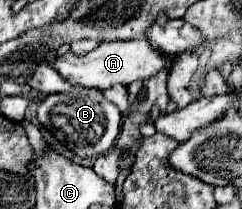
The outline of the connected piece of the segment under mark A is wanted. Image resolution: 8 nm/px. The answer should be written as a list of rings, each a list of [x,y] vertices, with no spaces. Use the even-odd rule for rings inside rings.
[[[127,40],[127,42],[99,42],[99,46],[95,50],[81,54],[81,56],[67,52],[63,56],[57,56],[51,66],[69,84],[107,90],[115,84],[129,86],[135,80],[145,80],[145,78],[153,76],[153,72],[159,72],[161,68],[171,66],[171,58],[161,56],[159,52],[153,52],[145,40]]]

